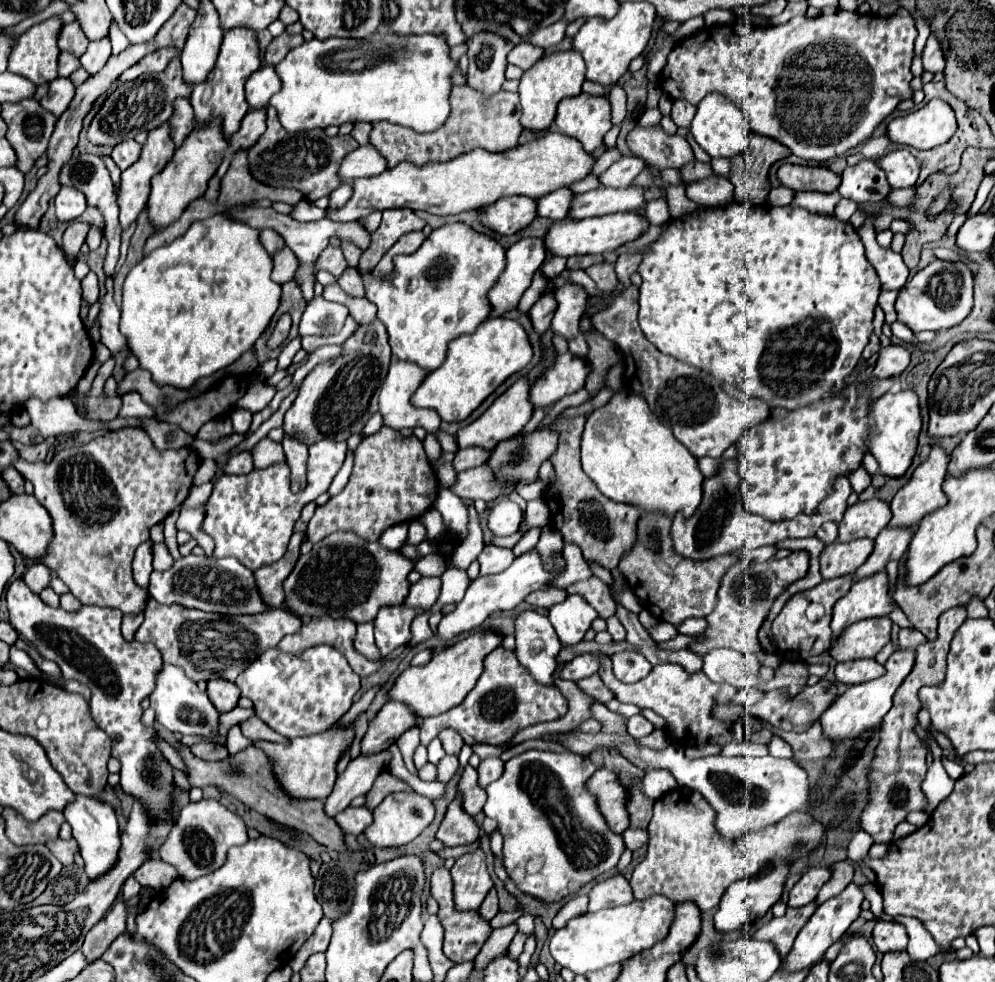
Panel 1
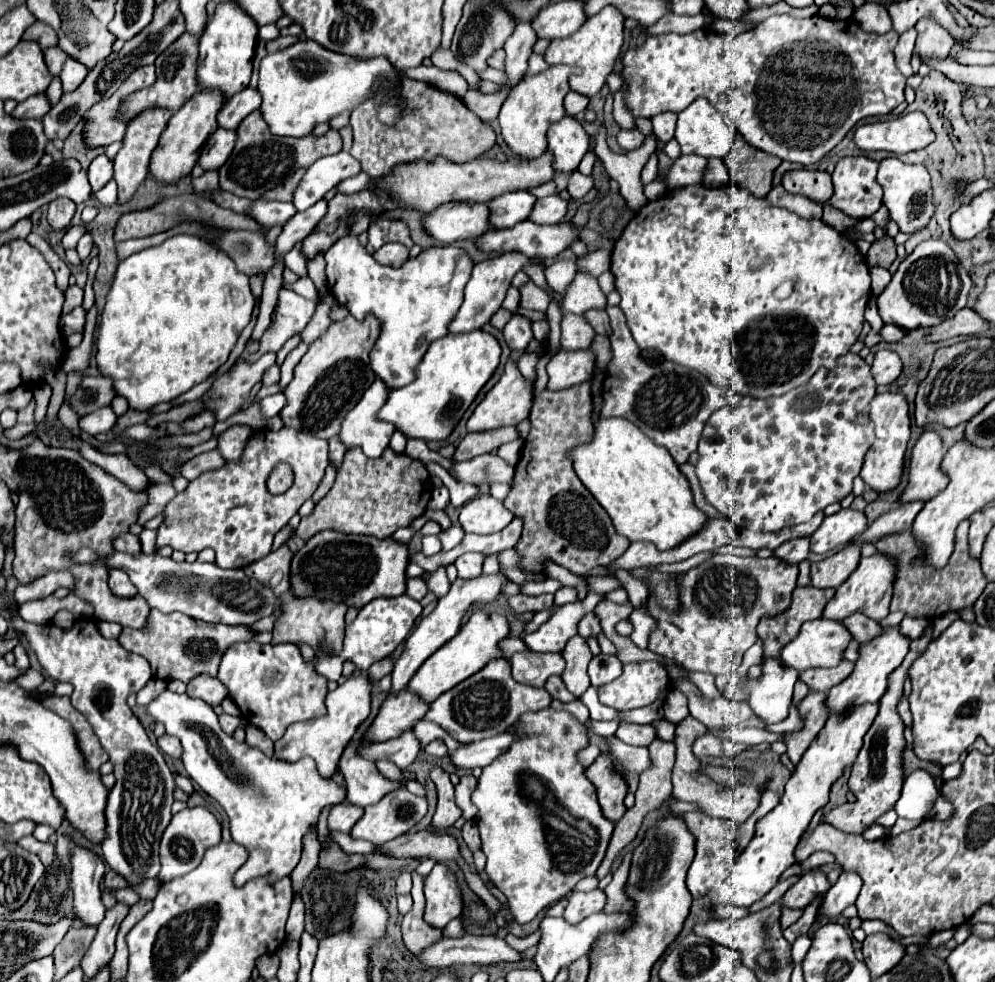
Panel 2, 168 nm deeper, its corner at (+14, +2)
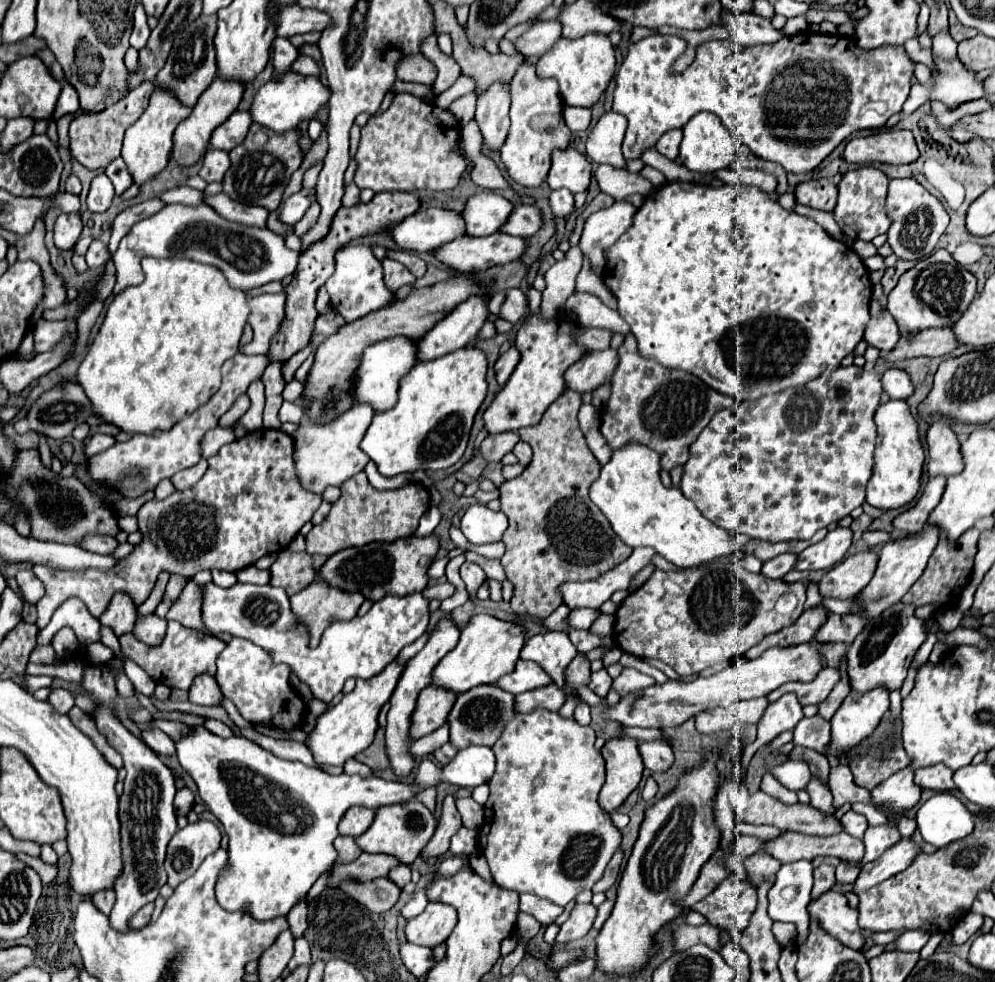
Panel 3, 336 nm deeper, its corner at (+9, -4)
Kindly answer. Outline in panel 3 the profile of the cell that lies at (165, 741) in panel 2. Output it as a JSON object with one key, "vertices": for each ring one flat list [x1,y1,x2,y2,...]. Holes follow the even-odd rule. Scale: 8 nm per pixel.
{"vertices":[[151,728,151,730,143,730,141,732,141,740,157,754,163,754,163,756,171,756,175,754,175,744,171,738,167,738,161,730,157,728]]}

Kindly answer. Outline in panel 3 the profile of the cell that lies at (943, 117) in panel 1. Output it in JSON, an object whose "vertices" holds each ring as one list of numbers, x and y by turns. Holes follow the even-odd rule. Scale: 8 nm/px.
{"vertices":[[889,130,859,136,847,142,843,160,849,164,911,164,919,158,915,138,909,130]]}

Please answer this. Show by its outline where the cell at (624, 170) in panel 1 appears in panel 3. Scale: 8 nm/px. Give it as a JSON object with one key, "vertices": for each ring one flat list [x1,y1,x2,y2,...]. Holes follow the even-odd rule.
{"vertices":[[553,190,549,194,549,206,557,218,567,216,573,210,573,196,567,190]]}

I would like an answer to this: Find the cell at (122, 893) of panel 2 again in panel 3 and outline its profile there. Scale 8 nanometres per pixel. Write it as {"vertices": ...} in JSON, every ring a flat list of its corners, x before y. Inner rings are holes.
{"vertices":[[153,904,143,906,143,908,141,908,133,918,131,918,129,928,143,928,143,926,147,926,149,920,151,920,151,912,153,912]]}

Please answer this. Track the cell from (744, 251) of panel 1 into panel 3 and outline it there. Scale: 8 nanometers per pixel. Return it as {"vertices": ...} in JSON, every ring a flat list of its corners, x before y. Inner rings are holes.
{"vertices":[[665,182,655,188,643,202,641,208,633,214,631,226,619,236,619,240,607,250,607,264,603,270,603,282,615,294,619,304,621,318,631,326,633,336,637,338,639,352,657,360,667,368,681,368,699,376,711,388,735,396,737,400,755,400,767,394,777,394,785,388,805,384,819,376,823,370,839,368,841,360,853,352,853,348,863,338,863,328,869,320,869,300,871,300,871,282,869,270,857,256,853,248,847,248,843,242,831,238,817,222,811,218,799,216,791,210,781,208,775,200,757,186,705,186,695,182]]}

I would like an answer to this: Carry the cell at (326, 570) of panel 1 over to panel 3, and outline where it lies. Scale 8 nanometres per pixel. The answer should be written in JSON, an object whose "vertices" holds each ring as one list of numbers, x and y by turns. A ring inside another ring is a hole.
{"vertices":[[409,536,399,538,395,542,373,542,363,548,347,548,331,556,319,576,327,584,347,590,347,592,361,592,367,600,381,600,385,594,395,596,407,596,411,592,421,592,427,582,427,570,439,550,439,538,437,536]]}

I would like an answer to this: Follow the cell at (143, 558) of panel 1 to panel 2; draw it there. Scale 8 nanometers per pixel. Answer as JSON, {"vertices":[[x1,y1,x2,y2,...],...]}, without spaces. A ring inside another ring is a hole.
{"vertices":[[114,568,110,570,110,578,108,578,108,586,114,594,120,594,122,598,128,598,128,596,136,596,138,592,134,590,134,584,130,582,128,574,120,568]]}

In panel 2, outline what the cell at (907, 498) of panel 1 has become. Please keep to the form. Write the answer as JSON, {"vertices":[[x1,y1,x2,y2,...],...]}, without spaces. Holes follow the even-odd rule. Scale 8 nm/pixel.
{"vertices":[[924,432,912,448,908,486,904,488,898,504,914,500,928,502,946,488,946,476,940,470,942,440,936,432]]}

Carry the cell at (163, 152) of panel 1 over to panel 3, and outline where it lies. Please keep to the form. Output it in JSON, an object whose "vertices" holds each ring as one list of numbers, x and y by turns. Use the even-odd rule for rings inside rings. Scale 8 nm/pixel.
{"vertices":[[155,88,151,94,147,110,141,114,141,118,131,124,125,132,125,142,123,142,123,160,129,168,129,174,135,184,143,184,149,178,153,178,159,170,163,170,169,162,171,148,173,148,173,132,181,120,185,120,191,114,191,108,183,106,179,98,169,90,169,88]]}

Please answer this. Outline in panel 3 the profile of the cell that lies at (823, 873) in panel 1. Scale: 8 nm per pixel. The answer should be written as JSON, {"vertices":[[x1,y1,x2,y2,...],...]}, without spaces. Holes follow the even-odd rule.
{"vertices":[[833,890,823,894,819,900,813,900,809,916,819,920,821,928,837,936,845,946,859,952,865,948,865,934,857,924,859,910,851,908,843,894]]}

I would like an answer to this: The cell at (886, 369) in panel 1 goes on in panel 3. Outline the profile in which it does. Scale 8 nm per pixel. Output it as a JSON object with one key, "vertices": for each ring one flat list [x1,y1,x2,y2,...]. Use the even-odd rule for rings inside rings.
{"vertices":[[891,368,883,374,881,382,883,382,883,390,895,400,881,404,875,412,875,424,877,424,875,464,873,464,873,474,869,478,869,484,867,484,865,500,879,510,893,510,893,508,901,508,909,504,917,496,921,488,921,472,923,472,925,454,919,442,917,420,911,416,909,406,905,402,913,394,913,384,907,372]]}

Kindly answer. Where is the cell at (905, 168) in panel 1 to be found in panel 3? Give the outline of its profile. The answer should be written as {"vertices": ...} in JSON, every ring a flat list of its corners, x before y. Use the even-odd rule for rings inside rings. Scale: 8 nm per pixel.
{"vertices":[[913,178,891,180,887,196,887,212,893,220,887,232,887,242,899,260,921,260,931,256,939,236,945,232,949,224,949,216,943,204]]}

